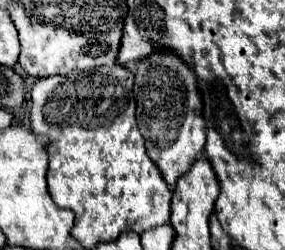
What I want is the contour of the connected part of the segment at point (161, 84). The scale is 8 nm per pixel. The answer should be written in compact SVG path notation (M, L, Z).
M153 54L145 62L135 64L133 74L137 126L145 138L149 158L157 164L163 180L173 190L177 180L191 170L191 164L197 156L201 156L205 146L205 128L195 74L187 68L187 64L181 64L175 54Z

